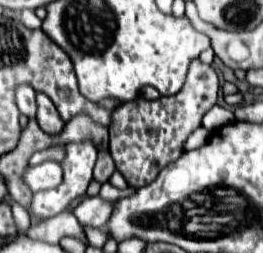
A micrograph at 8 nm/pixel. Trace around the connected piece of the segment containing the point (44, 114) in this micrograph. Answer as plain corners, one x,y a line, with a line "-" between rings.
42,92
36,94
36,100
38,100
38,116
36,116
36,120
38,120
40,128
42,128
46,134
52,134
52,136
60,134
66,122
60,118
56,106
54,106
54,104
50,102
50,98
48,98
46,94
42,94

